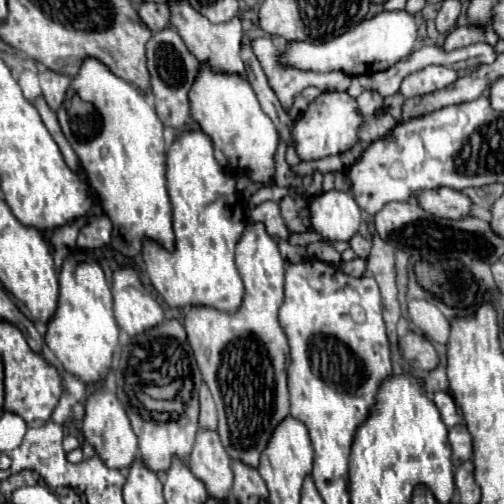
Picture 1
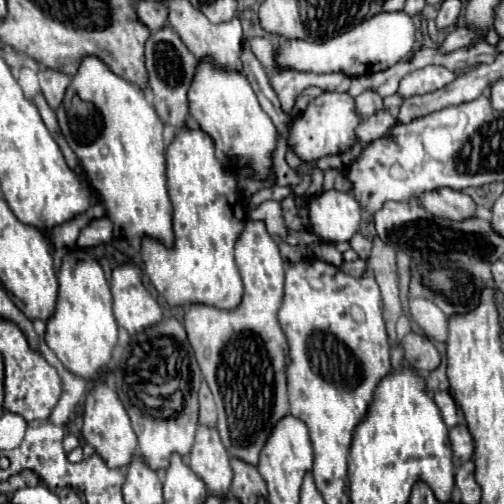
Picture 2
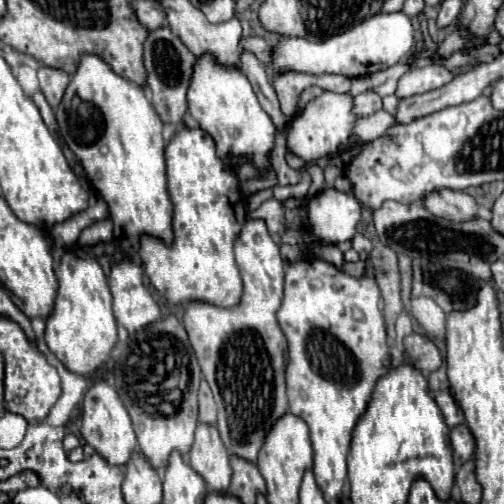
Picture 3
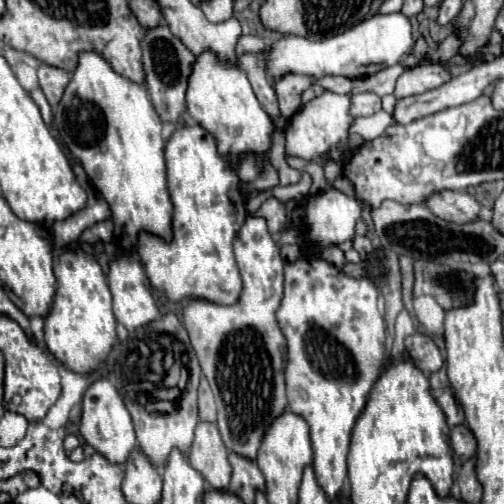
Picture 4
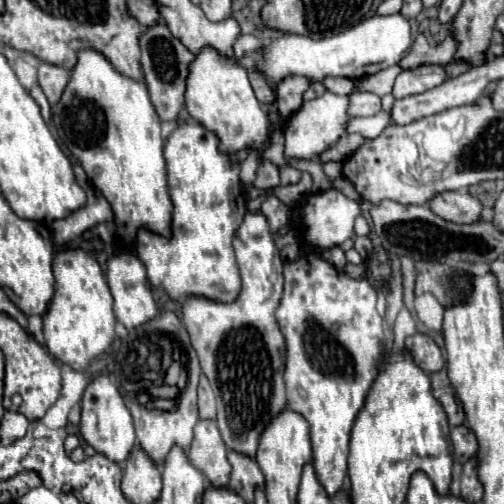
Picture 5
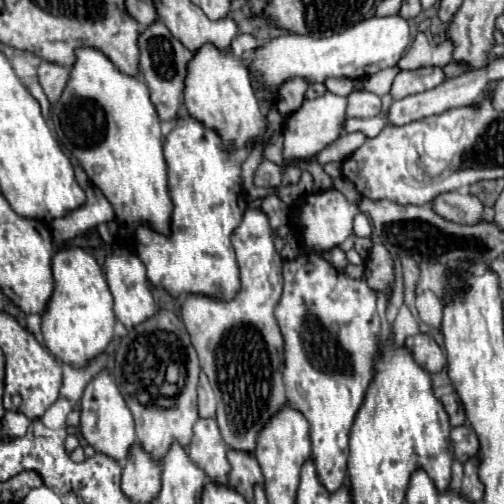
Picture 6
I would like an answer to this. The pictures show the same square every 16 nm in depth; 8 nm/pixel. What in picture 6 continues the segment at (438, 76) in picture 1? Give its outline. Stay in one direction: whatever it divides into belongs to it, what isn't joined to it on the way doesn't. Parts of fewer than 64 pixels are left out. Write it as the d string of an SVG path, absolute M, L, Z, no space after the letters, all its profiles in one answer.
M422 66L416 70L406 70L396 76L390 94L396 100L406 98L412 94L426 92L430 88L436 88L438 84L442 84L442 80L446 80L446 74L442 72L440 66Z

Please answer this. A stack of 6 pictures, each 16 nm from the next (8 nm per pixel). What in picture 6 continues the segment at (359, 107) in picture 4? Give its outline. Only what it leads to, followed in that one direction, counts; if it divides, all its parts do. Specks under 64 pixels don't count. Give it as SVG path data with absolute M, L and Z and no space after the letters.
M352 92L348 96L348 110L350 118L370 118L382 110L380 98L372 92Z

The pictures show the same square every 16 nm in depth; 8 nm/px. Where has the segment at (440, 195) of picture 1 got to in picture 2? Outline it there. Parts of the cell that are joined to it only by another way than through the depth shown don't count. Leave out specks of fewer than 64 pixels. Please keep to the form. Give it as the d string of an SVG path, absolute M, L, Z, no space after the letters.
M438 188L432 192L424 192L424 196L420 196L420 204L424 210L446 220L470 218L476 208L470 196L452 188Z

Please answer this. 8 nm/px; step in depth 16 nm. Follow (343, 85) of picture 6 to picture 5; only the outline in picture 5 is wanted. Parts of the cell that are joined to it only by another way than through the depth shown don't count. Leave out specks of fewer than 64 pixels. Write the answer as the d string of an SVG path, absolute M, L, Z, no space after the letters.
M334 76L334 78L324 78L322 82L320 82L326 90L330 90L330 92L336 92L336 94L350 94L352 92L352 80L350 78L340 78L340 76Z

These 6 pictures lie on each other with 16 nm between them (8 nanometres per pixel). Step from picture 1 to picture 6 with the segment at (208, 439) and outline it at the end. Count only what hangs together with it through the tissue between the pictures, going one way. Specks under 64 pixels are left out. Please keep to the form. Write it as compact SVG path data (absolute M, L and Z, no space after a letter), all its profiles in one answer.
M198 418L194 424L194 438L188 446L190 460L204 470L206 478L214 484L228 484L230 464L226 458L226 444L220 436L216 420Z

